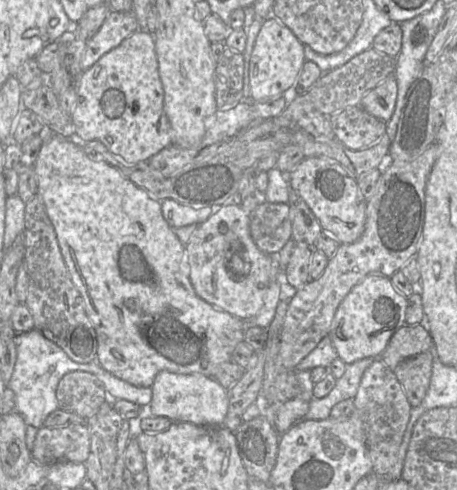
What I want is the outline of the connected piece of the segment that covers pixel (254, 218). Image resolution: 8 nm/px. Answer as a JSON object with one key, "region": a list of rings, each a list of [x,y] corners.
{"region":[[[262,201],[250,214],[249,228],[253,241],[261,251],[278,253],[292,238],[288,203]]]}

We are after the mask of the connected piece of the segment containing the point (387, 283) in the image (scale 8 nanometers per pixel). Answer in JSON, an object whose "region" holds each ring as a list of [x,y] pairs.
{"region":[[[379,274],[366,276],[343,299],[332,321],[328,336],[338,358],[346,364],[351,364],[363,358],[380,358],[393,334],[406,324],[407,304],[407,297],[396,290],[390,278]]]}

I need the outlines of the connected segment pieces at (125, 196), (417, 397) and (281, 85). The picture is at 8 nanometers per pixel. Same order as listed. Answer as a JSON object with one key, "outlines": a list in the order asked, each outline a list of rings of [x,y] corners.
{"outlines":[[[[46,129],[44,134],[46,139],[33,165],[38,182],[37,193],[43,199],[71,280],[83,298],[86,315],[95,329],[97,362],[112,375],[138,387],[151,387],[156,375],[161,371],[214,377],[217,368],[225,362],[230,362],[235,347],[244,341],[246,321],[215,308],[196,294],[189,278],[190,267],[185,253],[185,245],[181,243],[173,228],[164,219],[160,200],[138,187],[119,169],[111,166],[105,160],[97,161],[89,158],[84,151],[84,144],[77,139],[53,134],[49,129]]],[[[426,351],[400,362],[394,370],[412,408],[422,402],[428,390],[432,367],[433,356]]],[[[275,17],[266,18],[257,35],[249,63],[251,100],[261,101],[292,95],[305,61],[304,44],[295,34]]]]}

